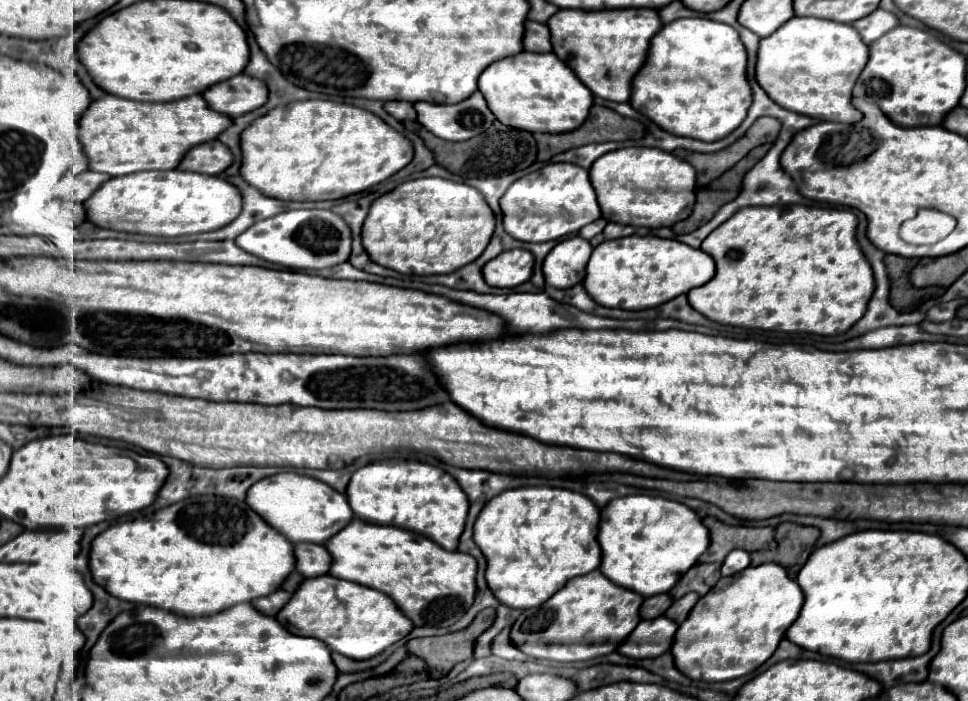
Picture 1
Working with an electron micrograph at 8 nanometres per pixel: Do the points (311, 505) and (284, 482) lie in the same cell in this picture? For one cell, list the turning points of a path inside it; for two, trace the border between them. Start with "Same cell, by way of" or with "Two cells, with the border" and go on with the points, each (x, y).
Same cell, by way of (300, 490)

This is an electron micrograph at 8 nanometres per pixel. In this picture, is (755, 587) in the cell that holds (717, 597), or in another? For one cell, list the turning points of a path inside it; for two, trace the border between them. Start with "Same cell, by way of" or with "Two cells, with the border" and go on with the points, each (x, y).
Same cell, by way of (736, 601)

